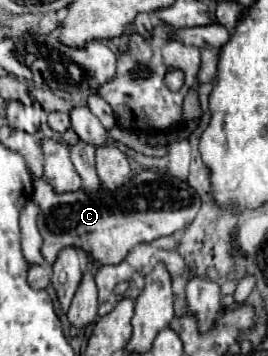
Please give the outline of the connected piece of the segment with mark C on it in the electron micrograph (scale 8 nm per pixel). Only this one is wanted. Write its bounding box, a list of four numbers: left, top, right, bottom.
[33,170,199,264]

